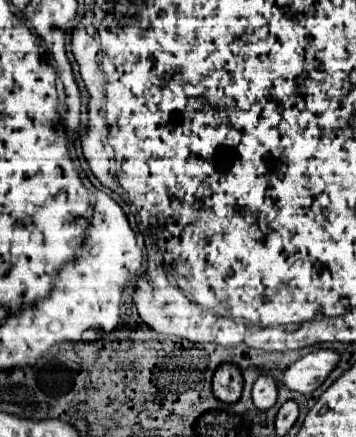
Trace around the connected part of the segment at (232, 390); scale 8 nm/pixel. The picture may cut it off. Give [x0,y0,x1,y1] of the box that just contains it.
[213,365,243,403]

